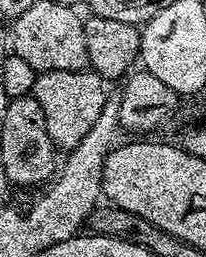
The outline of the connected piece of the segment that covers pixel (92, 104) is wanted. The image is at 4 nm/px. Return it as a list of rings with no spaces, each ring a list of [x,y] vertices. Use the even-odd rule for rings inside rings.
[[[90,69],[85,71],[41,71],[35,76],[35,99],[45,112],[45,129],[49,129],[51,144],[68,153],[97,122],[109,98],[108,84]]]

